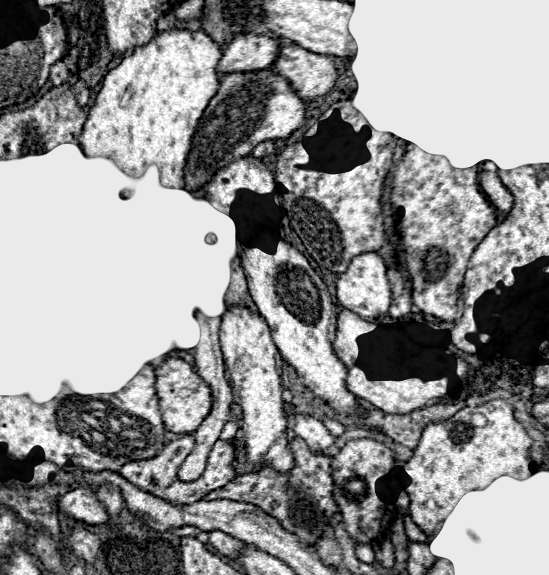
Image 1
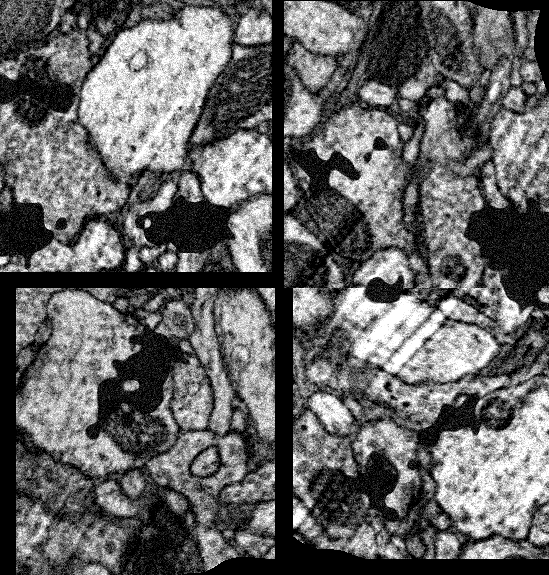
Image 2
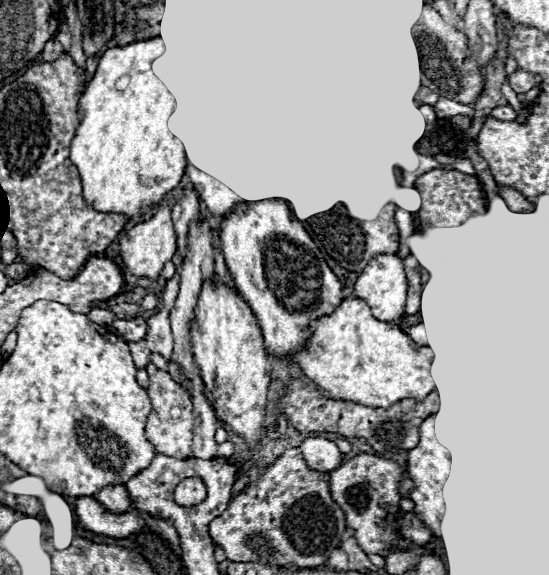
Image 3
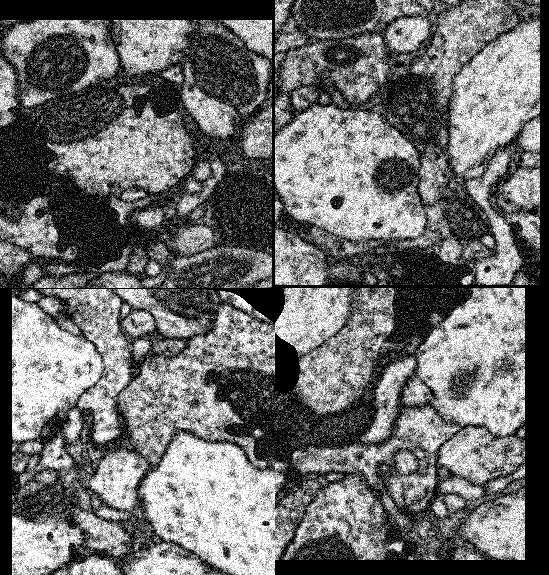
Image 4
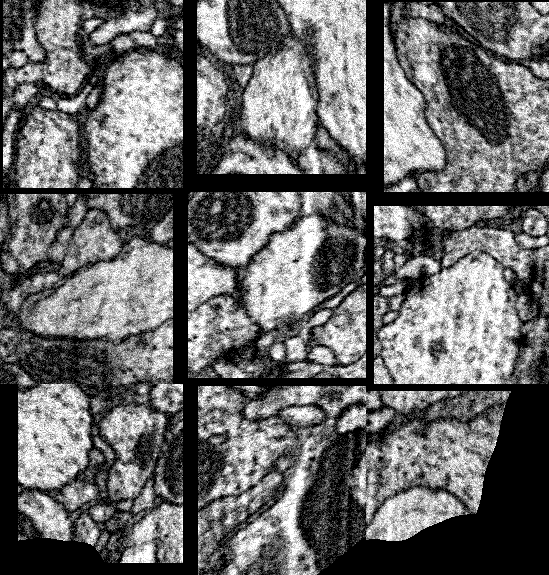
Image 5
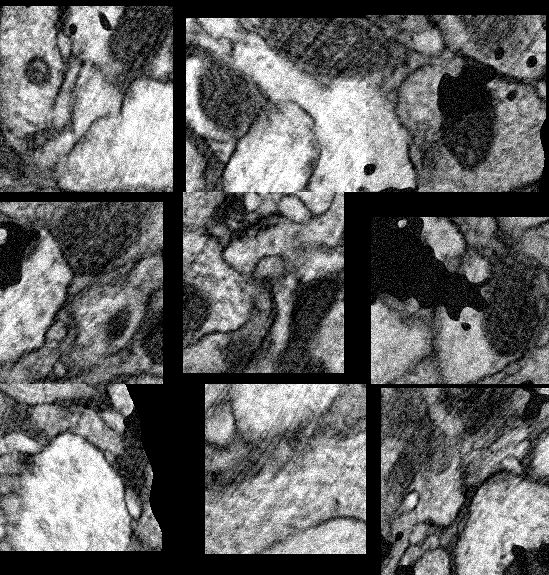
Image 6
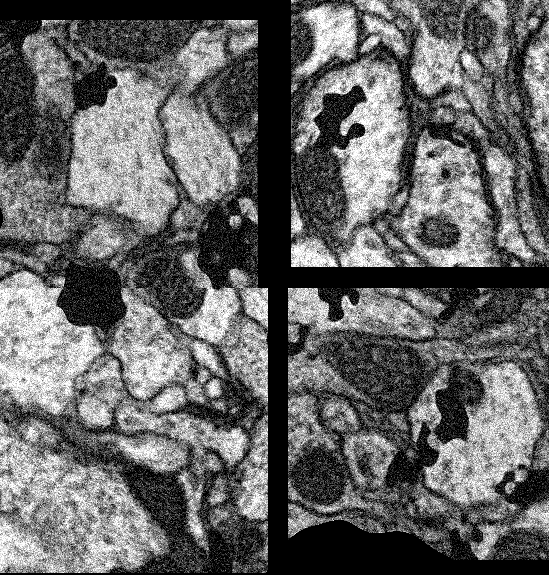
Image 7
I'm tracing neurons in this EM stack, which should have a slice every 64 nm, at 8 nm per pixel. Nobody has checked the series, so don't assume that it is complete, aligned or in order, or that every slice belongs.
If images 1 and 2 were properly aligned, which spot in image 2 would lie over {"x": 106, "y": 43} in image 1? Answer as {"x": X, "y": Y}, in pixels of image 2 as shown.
{"x": 120, "y": 0}

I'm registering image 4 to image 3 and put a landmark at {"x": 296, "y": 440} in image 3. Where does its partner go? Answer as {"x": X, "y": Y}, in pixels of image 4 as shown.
{"x": 438, "y": 12}

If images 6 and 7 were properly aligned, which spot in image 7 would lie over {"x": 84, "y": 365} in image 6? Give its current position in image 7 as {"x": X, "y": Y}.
{"x": 391, "y": 501}

